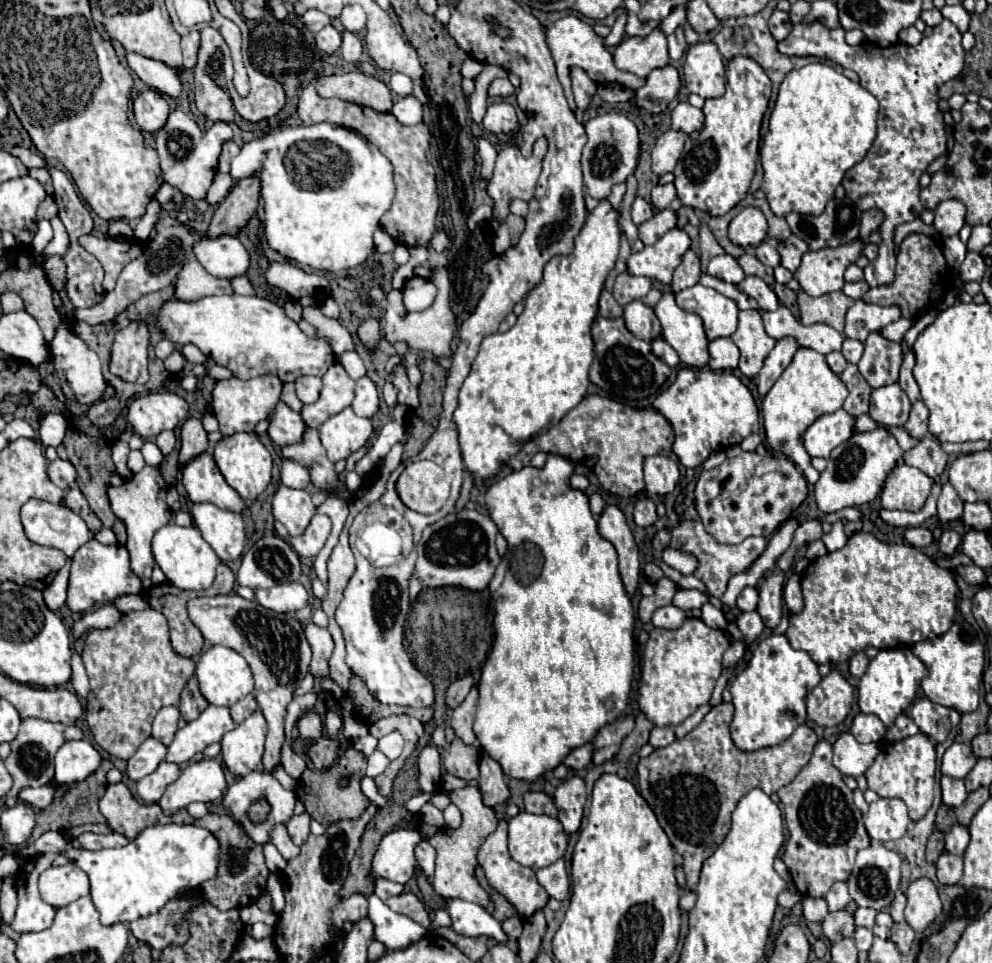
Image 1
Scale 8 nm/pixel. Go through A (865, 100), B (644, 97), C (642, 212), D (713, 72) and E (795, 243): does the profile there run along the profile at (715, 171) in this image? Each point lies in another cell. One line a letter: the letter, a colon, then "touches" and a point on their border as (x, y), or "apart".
A: touches (758, 150)
B: apart
C: apart
D: touches (725, 84)
E: apart

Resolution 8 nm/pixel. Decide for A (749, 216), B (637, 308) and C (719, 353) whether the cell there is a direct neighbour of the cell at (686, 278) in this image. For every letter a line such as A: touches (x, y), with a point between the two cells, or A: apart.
A: apart
B: apart
C: apart

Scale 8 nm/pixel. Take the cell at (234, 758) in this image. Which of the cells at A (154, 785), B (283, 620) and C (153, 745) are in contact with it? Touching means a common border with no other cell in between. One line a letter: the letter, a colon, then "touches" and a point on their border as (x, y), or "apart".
A: apart
B: touches (265, 735)
C: apart

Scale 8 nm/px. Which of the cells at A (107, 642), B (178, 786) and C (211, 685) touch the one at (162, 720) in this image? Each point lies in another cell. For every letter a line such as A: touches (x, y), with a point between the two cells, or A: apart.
A: touches (157, 713)
B: apart
C: apart

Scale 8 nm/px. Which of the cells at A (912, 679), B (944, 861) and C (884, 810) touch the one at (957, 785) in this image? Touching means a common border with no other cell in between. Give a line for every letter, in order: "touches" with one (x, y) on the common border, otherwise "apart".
A: apart
B: apart
C: apart

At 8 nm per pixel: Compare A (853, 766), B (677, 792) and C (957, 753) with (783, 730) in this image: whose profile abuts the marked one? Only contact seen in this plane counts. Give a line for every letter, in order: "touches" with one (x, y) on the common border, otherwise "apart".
A: apart
B: touches (761, 747)
C: apart

